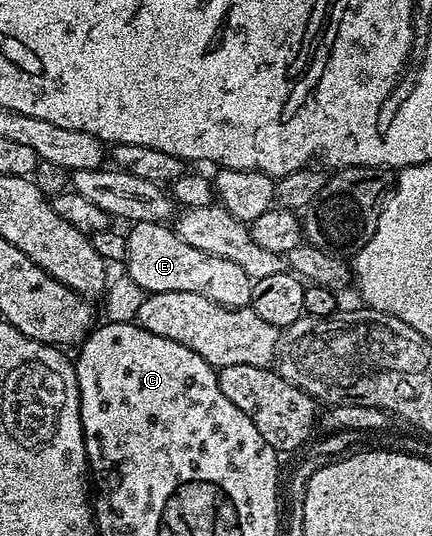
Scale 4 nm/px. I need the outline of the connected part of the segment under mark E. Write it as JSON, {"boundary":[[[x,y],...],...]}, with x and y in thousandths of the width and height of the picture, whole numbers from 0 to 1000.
{"boundary":[[[315,414],[299,429],[289,438],[289,506],[338,549],[454,545],[512,571],[549,575],[579,569],[583,522],[565,500],[537,493],[537,485],[519,485],[509,478],[463,470],[463,463],[444,463],[444,455],[426,455],[426,448],[417,448],[391,420],[373,414]]]}

